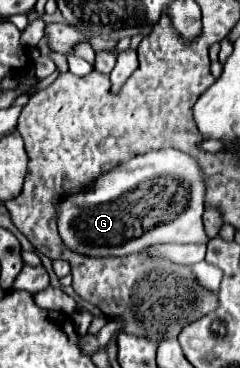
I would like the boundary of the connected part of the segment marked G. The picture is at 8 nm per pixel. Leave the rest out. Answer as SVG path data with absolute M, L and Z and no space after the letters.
M165 148L135 156L117 166L115 170L103 174L89 190L63 198L57 204L59 234L71 250L87 256L129 256L133 252L143 250L145 246L169 242L181 244L203 242L207 245L210 238L204 231L203 208L205 208L205 176L199 170L197 160L193 160L189 154L181 150Z

